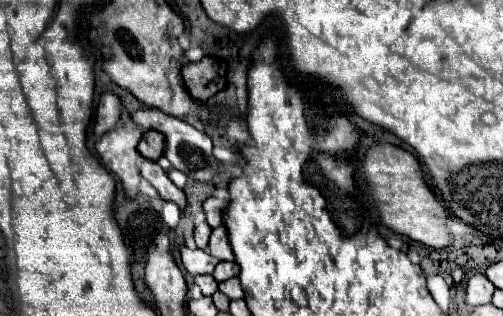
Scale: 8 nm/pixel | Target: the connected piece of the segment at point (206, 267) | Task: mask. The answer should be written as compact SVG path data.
M181 246L181 262L189 274L197 276L197 274L213 274L219 260L215 260L215 256L211 256L201 248Z

